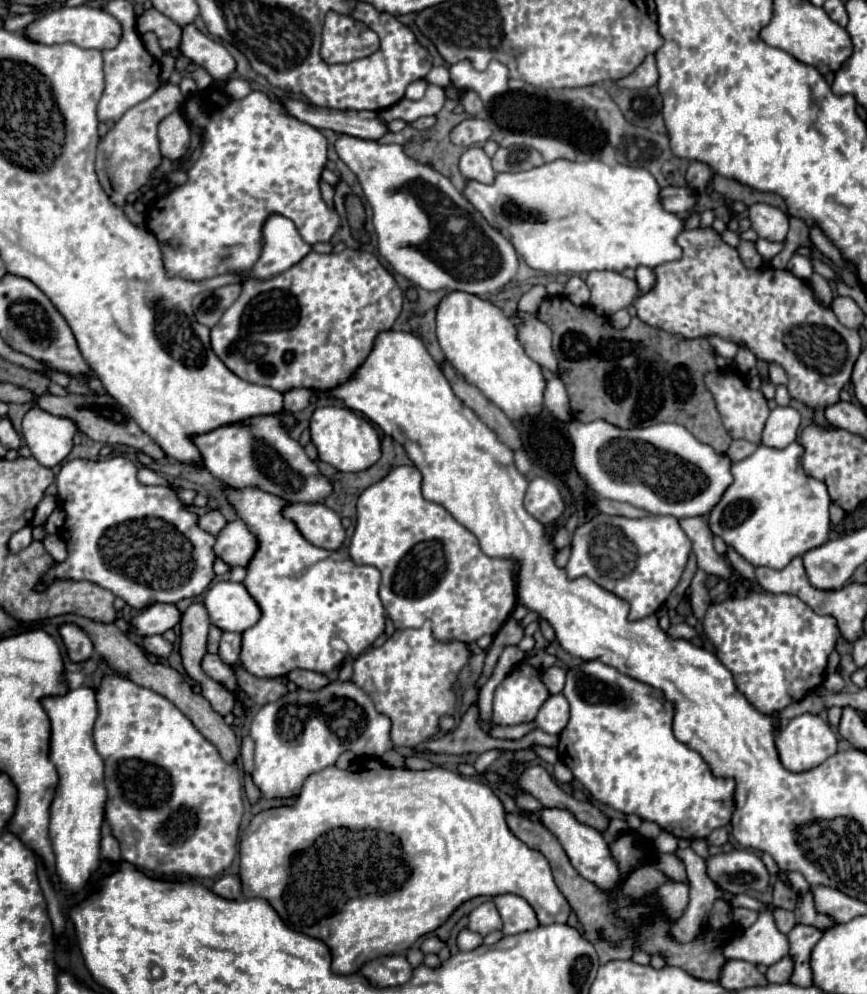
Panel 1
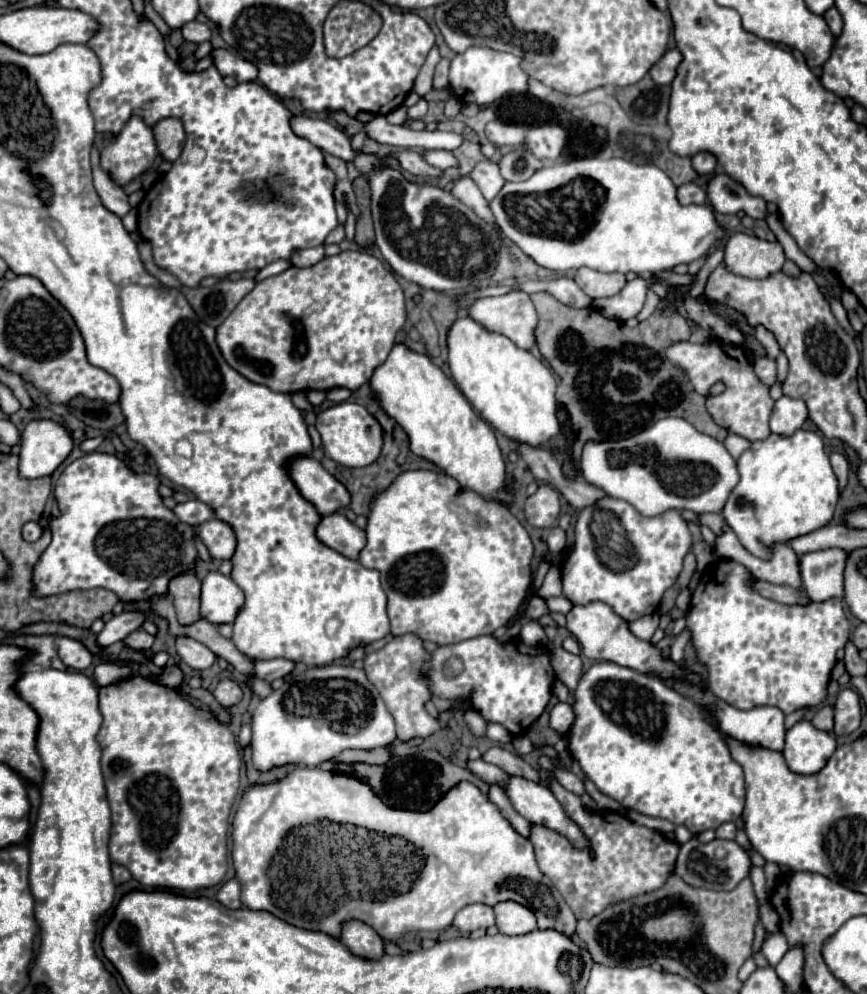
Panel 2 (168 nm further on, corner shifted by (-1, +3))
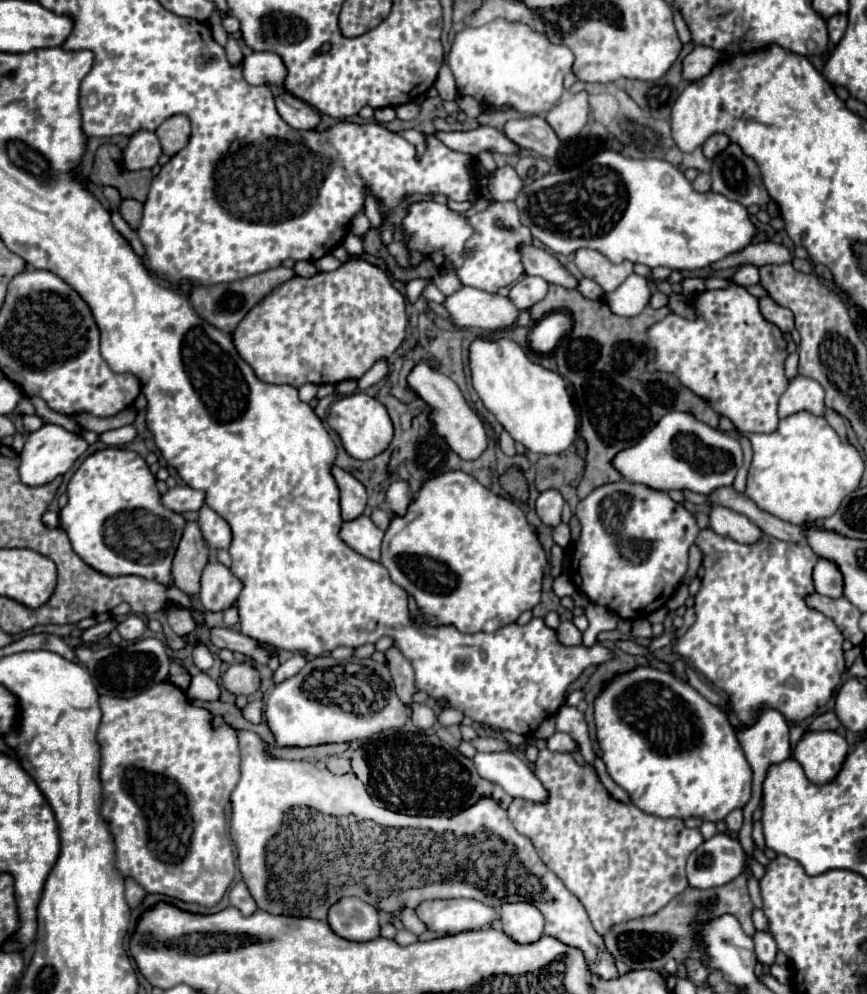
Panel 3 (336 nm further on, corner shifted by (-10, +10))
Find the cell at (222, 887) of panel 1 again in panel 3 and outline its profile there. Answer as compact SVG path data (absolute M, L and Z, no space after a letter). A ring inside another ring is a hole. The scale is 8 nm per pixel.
M239 881L231 891L229 891L229 903L239 909L243 915L253 915L257 911L257 903L251 897L247 885L243 881Z

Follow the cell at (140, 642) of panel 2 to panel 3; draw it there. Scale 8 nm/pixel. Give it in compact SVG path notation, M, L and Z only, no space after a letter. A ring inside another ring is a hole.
M129 613L125 619L121 619L121 621L117 623L117 633L119 633L123 639L127 639L127 641L139 639L139 637L143 635L143 631L145 631L143 619L137 617L137 615L133 615L133 613Z

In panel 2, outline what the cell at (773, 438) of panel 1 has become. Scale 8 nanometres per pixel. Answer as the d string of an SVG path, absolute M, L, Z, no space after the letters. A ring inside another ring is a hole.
M782 396L774 404L774 410L770 416L770 430L778 436L792 436L804 424L806 416L808 416L808 410L804 402Z

